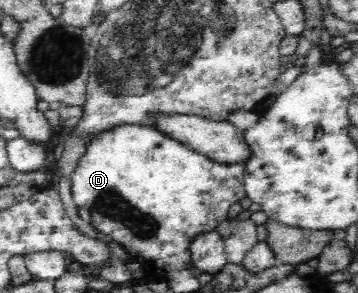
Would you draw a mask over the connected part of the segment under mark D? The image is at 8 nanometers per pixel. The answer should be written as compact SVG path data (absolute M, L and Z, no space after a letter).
M122 124L92 135L70 174L71 196L78 207L84 206L90 211L89 224L124 247L134 263L164 275L190 266L192 241L211 233L220 222L229 219L230 207L234 203L246 203L243 178L248 159L244 158L244 162L216 162L150 125Z

